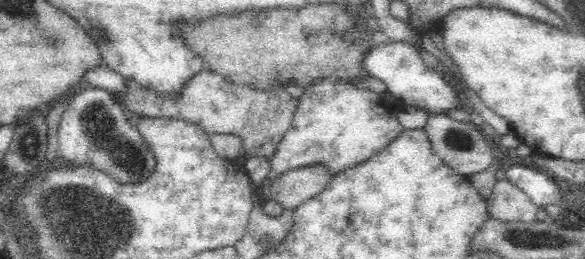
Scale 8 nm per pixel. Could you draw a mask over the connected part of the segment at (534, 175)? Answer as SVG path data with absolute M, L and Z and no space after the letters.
M509 163L503 172L513 185L520 187L537 205L559 204L562 193L555 182L532 165Z

